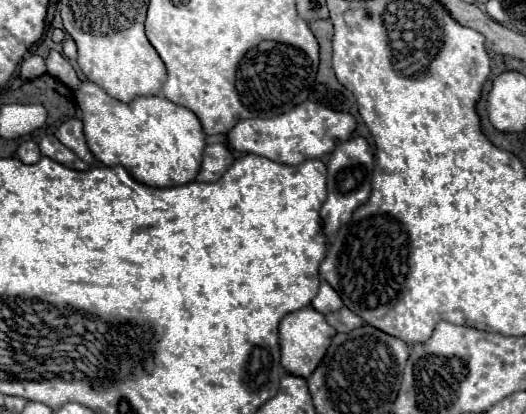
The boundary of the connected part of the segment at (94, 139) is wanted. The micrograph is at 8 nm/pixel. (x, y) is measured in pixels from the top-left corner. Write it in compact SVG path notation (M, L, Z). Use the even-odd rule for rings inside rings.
M51 51L47 57L47 73L73 89L83 113L81 121L87 145L103 165L123 165L131 177L149 187L175 187L197 177L205 133L193 111L167 101L163 95L137 97L131 103L121 103L91 81L69 79L69 61L57 51Z

